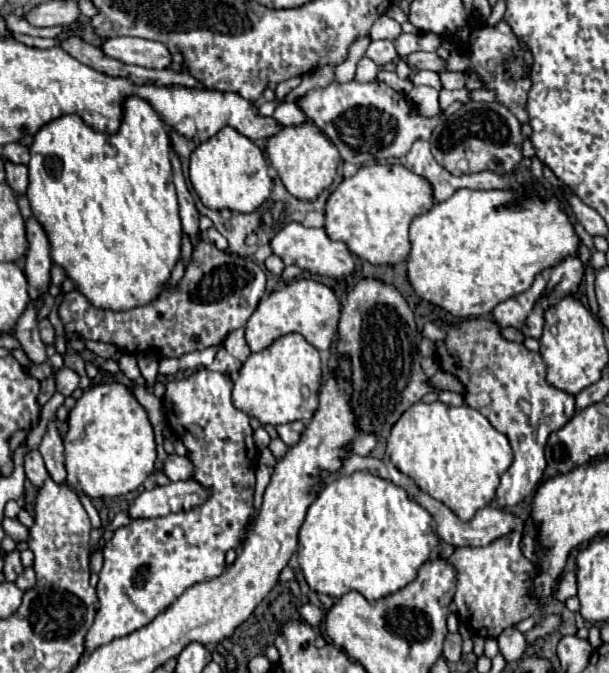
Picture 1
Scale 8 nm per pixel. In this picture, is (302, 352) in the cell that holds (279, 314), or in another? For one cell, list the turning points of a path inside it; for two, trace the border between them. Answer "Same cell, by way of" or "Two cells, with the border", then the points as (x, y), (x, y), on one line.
Two cells, with the border (252, 353), (265, 350), (278, 338), (286, 334), (298, 333), (323, 355)

